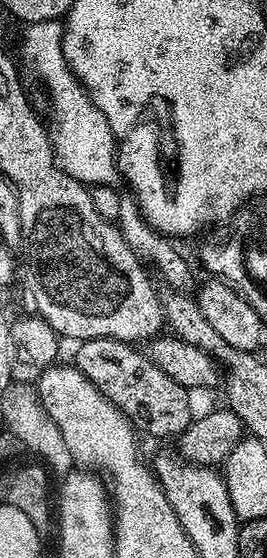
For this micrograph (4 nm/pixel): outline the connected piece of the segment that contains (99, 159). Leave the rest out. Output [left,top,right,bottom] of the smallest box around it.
[22,21,121,186]

